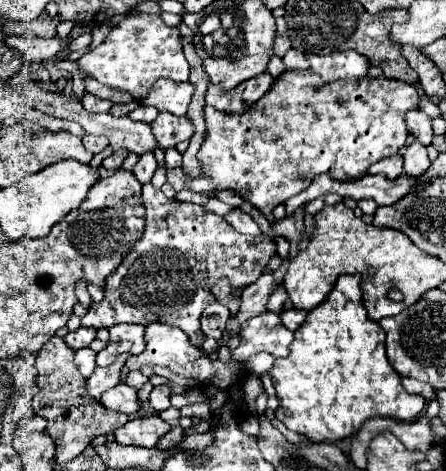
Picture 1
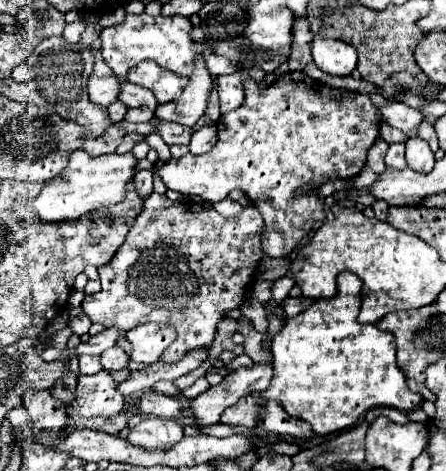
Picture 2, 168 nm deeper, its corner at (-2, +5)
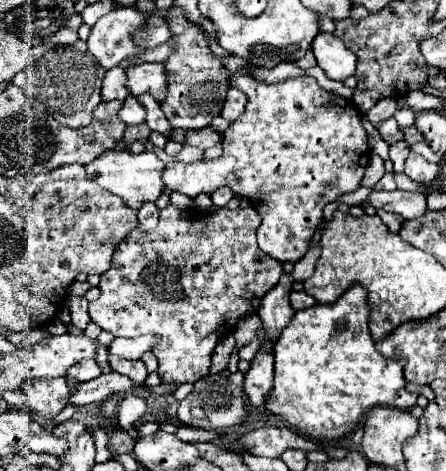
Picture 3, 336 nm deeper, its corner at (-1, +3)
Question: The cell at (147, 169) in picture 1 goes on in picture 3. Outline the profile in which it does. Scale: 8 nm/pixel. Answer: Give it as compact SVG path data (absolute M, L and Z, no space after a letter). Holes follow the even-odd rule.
M146 203L146 205L142 205L140 209L138 209L138 227L142 229L142 231L148 231L148 229L152 229L152 227L156 227L158 225L158 207L154 205L154 203Z

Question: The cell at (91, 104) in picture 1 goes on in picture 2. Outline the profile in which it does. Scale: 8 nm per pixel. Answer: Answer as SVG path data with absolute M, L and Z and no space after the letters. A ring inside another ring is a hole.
M98 37L92 44L91 52L95 55L95 67L89 79L89 99L95 105L111 105L117 101L121 93L121 81L115 77L115 73L103 63L101 59L101 39Z

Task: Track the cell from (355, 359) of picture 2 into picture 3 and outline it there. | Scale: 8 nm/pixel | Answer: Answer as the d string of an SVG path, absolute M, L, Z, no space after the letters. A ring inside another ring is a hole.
M350 285L348 291L332 305L314 305L296 311L290 325L278 337L274 345L274 389L270 399L266 399L266 409L298 429L302 435L312 439L340 439L354 427L364 413L376 405L412 409L416 405L416 393L404 391L402 359L388 359L380 355L374 347L374 339L368 331L370 309L366 305L366 289L360 285Z

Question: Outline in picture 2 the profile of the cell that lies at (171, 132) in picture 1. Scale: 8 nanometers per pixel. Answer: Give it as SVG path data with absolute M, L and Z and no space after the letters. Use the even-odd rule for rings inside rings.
M193 45L193 51L195 51L195 69L189 75L189 83L183 89L181 97L177 101L157 105L157 111L155 111L155 117L163 121L175 121L187 127L193 127L199 121L199 117L203 117L211 91L215 87L215 79L209 75L205 67L203 47Z

